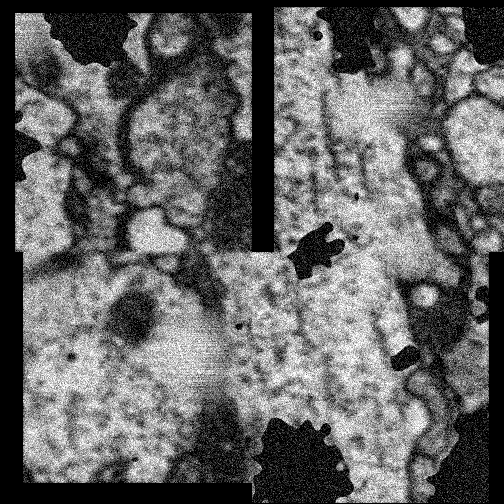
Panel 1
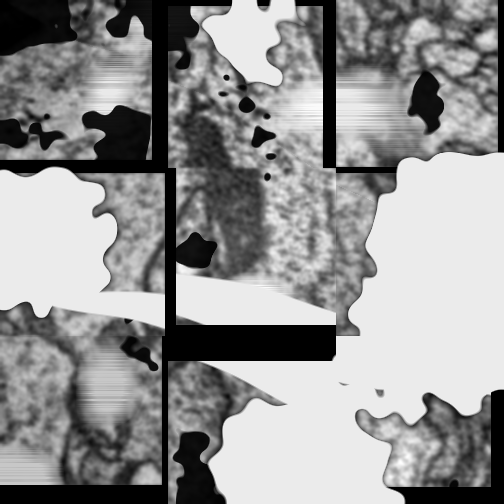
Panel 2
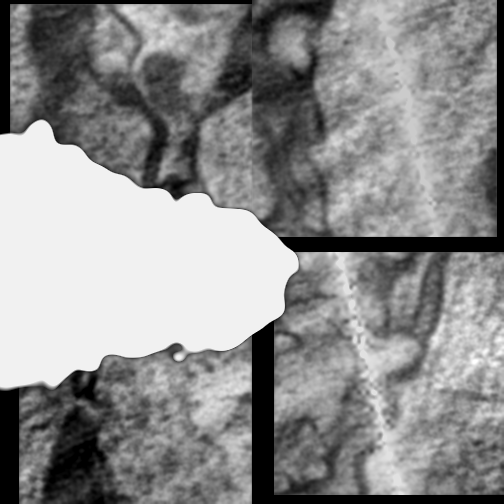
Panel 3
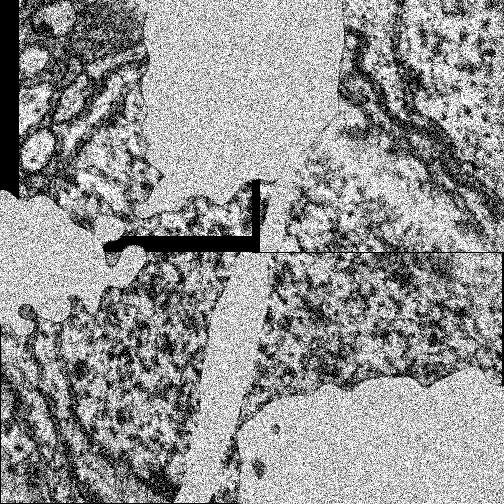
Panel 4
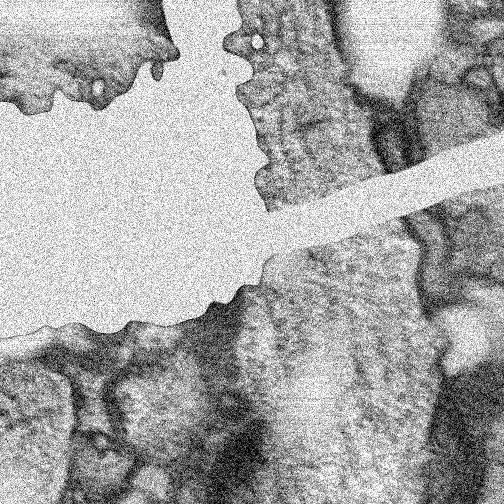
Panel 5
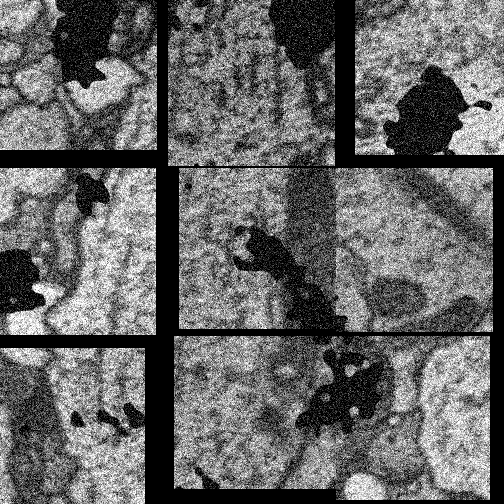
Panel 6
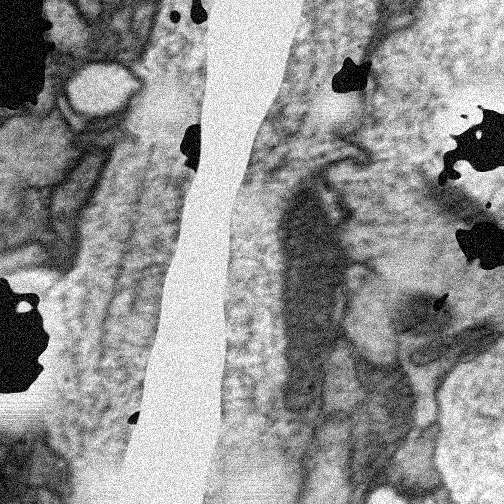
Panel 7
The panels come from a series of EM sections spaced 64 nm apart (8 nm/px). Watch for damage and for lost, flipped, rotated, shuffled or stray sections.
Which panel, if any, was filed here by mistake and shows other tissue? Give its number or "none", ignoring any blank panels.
4

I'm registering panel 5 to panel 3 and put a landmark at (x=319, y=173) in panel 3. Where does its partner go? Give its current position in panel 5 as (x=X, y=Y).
(x=434, y=475)

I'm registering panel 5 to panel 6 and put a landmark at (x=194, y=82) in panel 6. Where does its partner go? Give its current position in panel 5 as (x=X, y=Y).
(x=304, y=73)

